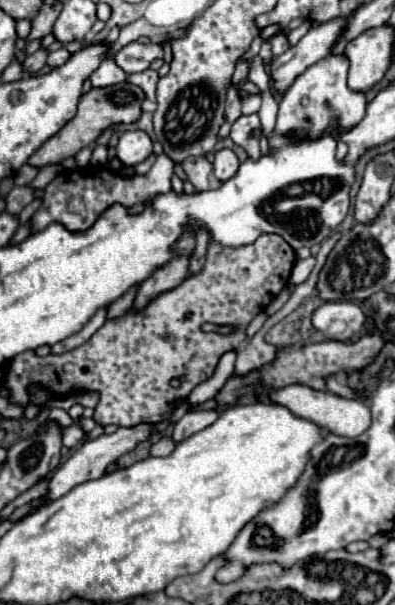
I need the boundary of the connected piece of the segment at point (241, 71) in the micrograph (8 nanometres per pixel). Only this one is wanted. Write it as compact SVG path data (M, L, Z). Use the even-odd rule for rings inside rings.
M241 60L241 62L237 64L237 68L235 68L235 74L233 74L233 84L235 84L237 90L239 90L239 96L245 96L245 94L247 94L245 90L239 88L239 82L241 82L243 78L247 78L247 72L249 72L249 60Z

